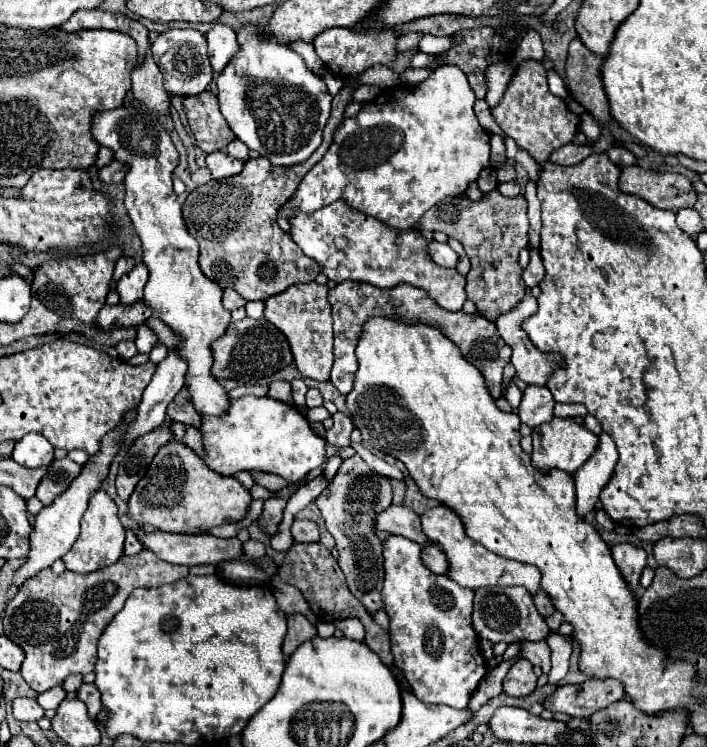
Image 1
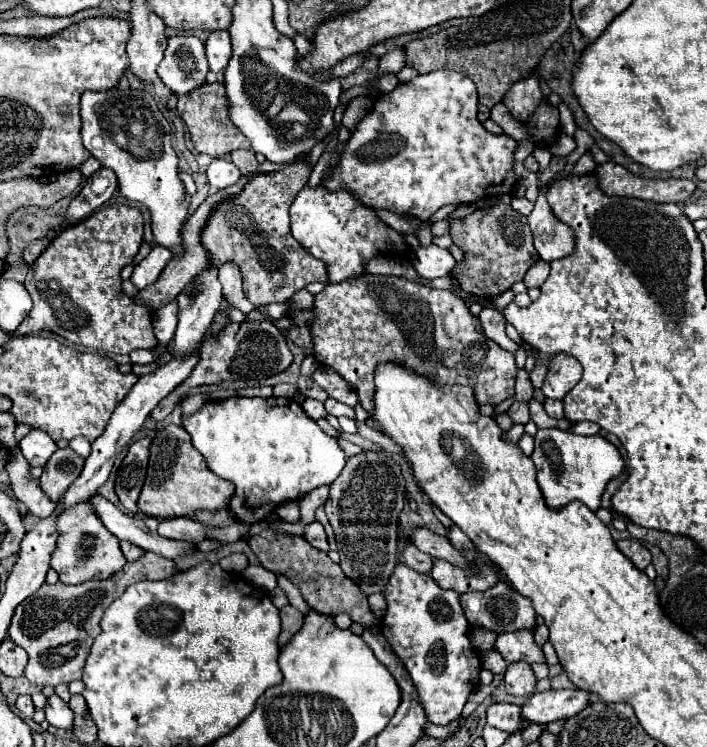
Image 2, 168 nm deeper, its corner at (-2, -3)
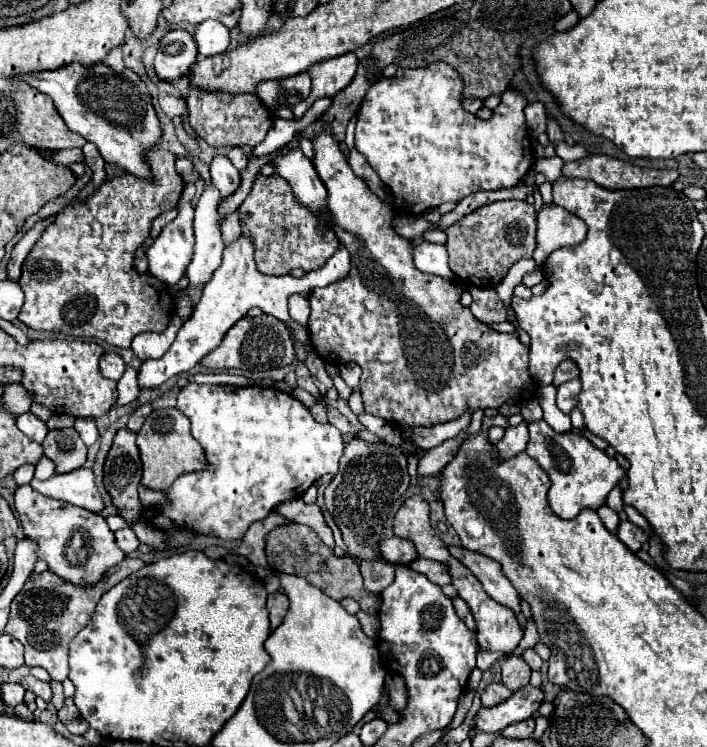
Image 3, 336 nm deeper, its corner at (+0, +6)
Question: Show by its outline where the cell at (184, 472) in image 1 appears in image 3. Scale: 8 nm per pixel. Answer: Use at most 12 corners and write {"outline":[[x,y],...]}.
{"outline":[[179,409],[153,411],[137,445],[141,485],[167,491],[207,469]]}

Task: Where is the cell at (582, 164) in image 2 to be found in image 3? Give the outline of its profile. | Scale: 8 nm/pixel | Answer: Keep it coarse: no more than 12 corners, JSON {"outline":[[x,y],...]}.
{"outline":[[559,156],[537,158],[535,173],[542,173],[553,183],[562,174],[563,160]]}

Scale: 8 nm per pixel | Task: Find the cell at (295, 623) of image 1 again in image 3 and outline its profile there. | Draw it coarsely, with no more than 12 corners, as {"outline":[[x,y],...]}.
{"outline":[[271,593],[267,609],[271,615],[271,629],[283,623],[289,611],[287,595]]}

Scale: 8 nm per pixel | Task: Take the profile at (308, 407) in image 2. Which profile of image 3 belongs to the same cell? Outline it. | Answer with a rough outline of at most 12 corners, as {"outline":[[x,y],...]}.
{"outline":[[321,395],[311,405],[313,419],[319,423],[327,421],[327,403]]}

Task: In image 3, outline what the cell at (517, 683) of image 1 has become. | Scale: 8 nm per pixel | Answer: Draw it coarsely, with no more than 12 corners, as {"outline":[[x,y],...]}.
{"outline":[[517,655],[505,657],[503,685],[511,691],[525,687],[529,665]]}

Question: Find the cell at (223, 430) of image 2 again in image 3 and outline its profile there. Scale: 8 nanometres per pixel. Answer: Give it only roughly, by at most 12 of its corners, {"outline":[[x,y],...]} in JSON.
{"outline":[[189,383],[209,461],[157,529],[241,539],[337,475],[343,435],[277,387]]}

